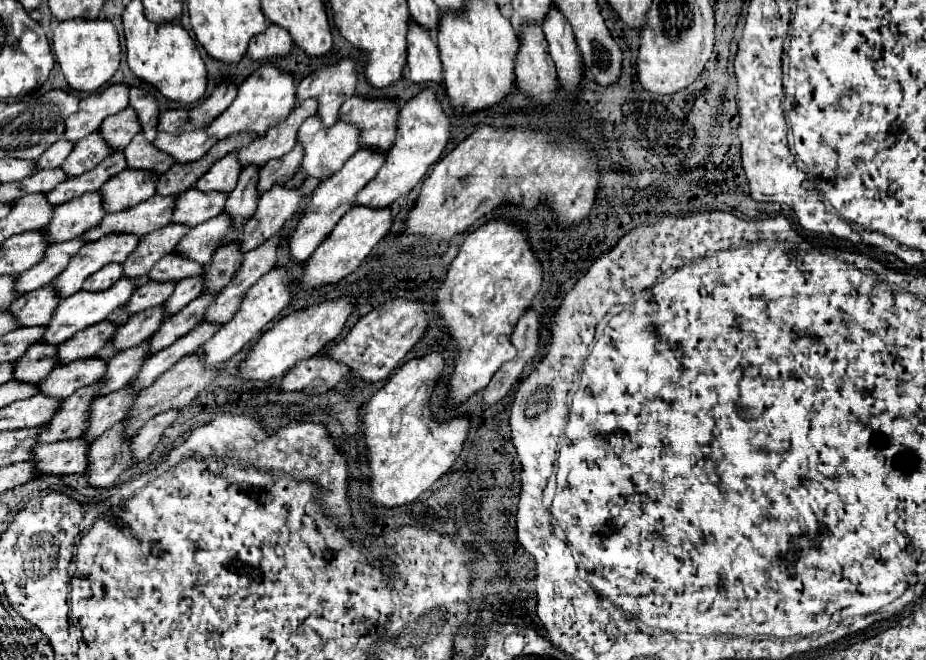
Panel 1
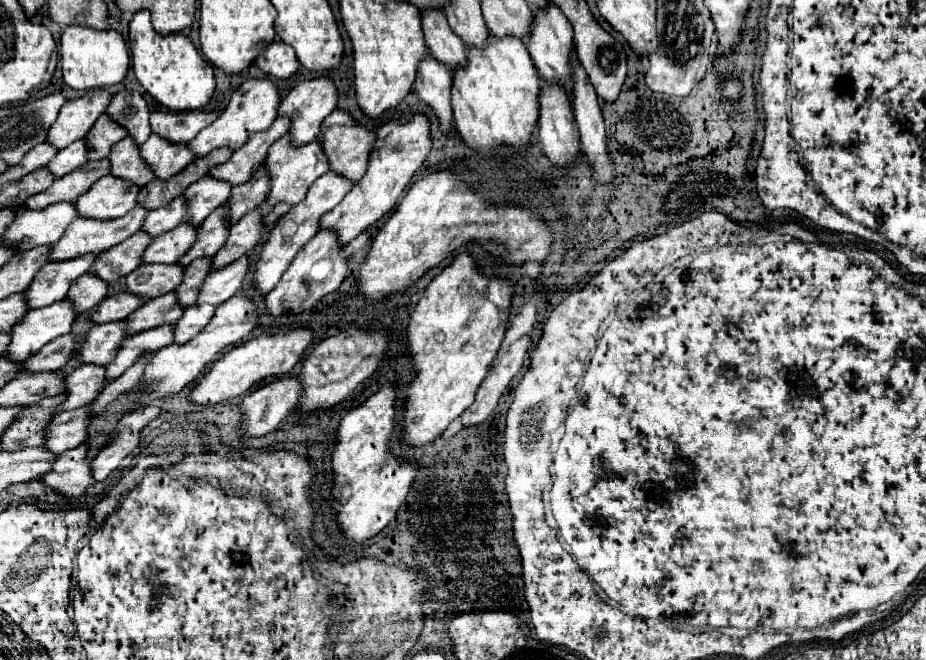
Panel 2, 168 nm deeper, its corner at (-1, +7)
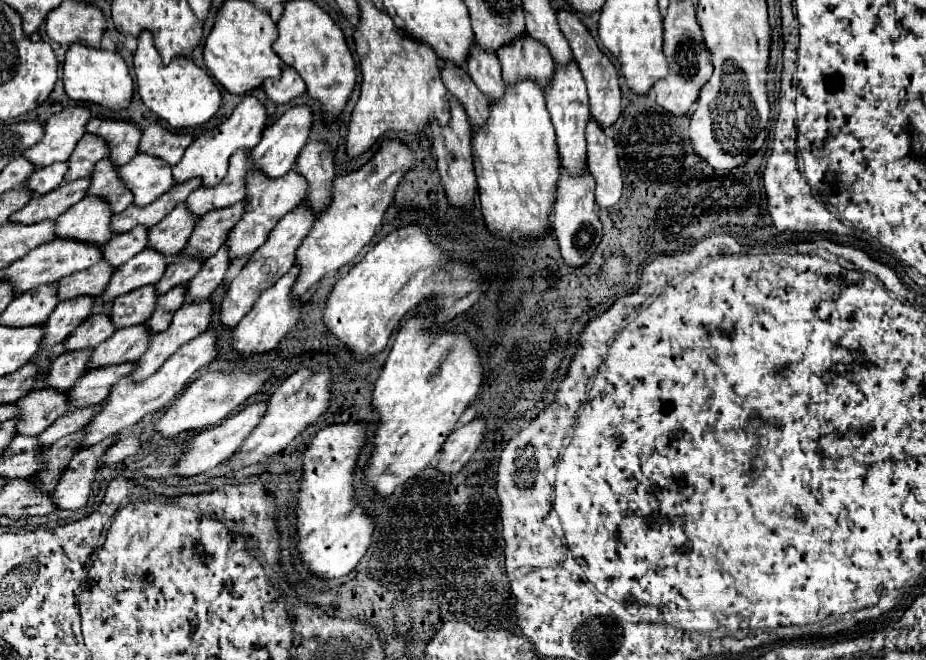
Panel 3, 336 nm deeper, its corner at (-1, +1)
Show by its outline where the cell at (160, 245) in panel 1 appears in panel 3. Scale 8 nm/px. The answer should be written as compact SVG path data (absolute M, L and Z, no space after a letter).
M101 260L93 268L85 272L75 272L73 276L65 276L57 282L57 296L59 300L71 300L77 296L99 296L109 282L113 270Z

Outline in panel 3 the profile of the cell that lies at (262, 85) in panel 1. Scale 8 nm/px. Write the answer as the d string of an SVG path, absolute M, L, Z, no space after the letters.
M251 94L243 96L243 100L235 108L235 112L221 126L217 126L211 132L201 134L195 142L191 142L191 146L187 148L181 162L173 166L175 184L191 180L191 178L201 178L203 186L217 186L227 174L227 164L229 164L231 154L237 150L251 150L261 140L265 120L267 120L265 106Z

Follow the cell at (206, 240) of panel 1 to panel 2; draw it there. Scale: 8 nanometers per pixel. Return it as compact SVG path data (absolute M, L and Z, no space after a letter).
M183 222L177 228L157 236L145 250L143 262L175 264L185 256L185 250L189 250L189 246L193 244L193 238L197 238L197 226L189 226L187 222Z

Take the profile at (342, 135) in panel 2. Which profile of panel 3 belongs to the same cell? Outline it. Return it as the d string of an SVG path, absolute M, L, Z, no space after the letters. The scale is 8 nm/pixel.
M309 142L293 164L293 170L307 180L307 194L301 204L309 204L313 212L321 212L331 202L333 166L333 154L325 142Z

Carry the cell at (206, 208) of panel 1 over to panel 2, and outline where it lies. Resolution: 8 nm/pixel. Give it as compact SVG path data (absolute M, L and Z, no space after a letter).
M173 198L169 206L163 206L161 210L151 210L141 230L149 232L151 236L161 236L181 222L185 222L185 198Z

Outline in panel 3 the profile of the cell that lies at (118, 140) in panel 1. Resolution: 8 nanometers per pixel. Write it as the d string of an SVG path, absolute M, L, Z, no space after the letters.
M85 134L79 142L77 148L73 150L73 156L69 156L67 164L69 170L65 174L65 182L73 182L79 178L89 178L89 172L93 172L93 164L97 164L97 160L107 156L107 148L103 140L99 140L93 134Z

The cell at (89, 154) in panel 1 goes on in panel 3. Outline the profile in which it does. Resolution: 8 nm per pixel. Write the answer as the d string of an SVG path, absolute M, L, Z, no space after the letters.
M57 162L49 168L37 168L33 172L33 176L29 176L29 180L25 182L25 188L35 196L39 194L47 194L51 190L55 190L61 182L63 176L67 172L67 162Z

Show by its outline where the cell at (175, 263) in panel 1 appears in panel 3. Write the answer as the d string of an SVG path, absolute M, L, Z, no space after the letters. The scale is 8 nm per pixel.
M149 284L145 288L137 288L125 296L119 296L113 302L109 318L113 320L115 328L127 328L129 324L143 324L157 302L155 288Z

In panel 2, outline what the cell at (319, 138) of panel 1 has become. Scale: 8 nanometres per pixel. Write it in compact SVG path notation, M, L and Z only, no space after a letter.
M285 134L269 148L265 166L269 168L269 174L271 174L271 192L267 196L269 206L275 206L281 200L287 200L291 206L295 206L305 198L309 186L329 170L329 158L325 158L325 152L321 150L321 142L313 140L305 146L295 148L291 134Z

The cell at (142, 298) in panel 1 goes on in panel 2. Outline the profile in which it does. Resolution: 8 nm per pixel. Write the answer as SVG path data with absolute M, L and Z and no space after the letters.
M129 290L123 292L115 292L109 298L105 298L99 304L99 310L93 314L93 320L97 324L107 324L107 322L115 322L115 320L125 320L133 310L137 310L141 304L145 304L145 300L139 294L133 294Z

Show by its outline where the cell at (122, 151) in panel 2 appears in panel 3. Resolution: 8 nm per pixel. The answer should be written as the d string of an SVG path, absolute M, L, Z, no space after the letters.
M103 158L95 164L91 172L91 184L89 184L87 194L103 198L111 206L113 214L123 212L133 202L133 194L125 186L121 186L115 166L111 164L109 158Z

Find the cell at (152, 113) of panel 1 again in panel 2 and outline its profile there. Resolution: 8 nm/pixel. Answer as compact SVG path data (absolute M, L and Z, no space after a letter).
M119 92L113 96L107 114L123 124L137 144L143 144L151 136L149 106L139 92Z

